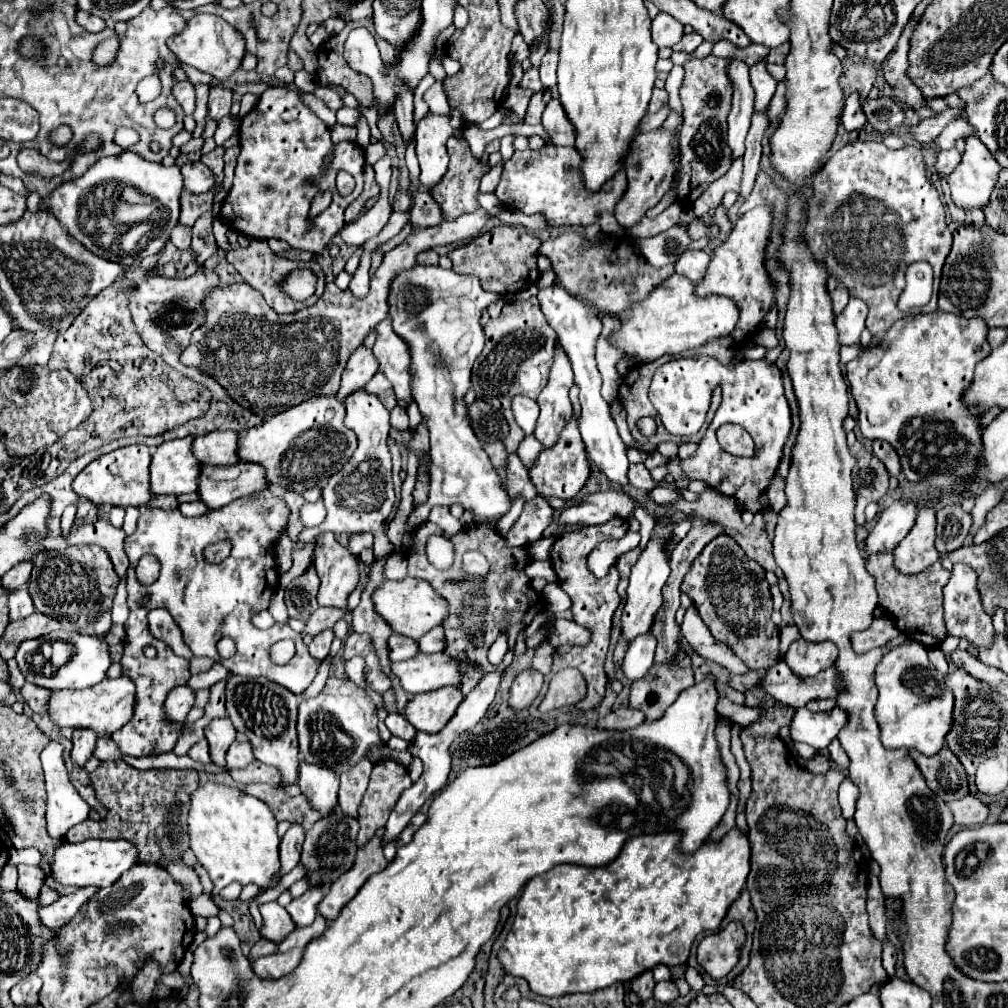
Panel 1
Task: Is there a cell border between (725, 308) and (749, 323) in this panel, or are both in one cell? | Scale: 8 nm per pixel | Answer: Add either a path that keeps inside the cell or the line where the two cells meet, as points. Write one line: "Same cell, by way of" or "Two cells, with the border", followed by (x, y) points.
Two cells, with the border (697, 284), (696, 290), (699, 295), (730, 297), (737, 302), (741, 310), (738, 325), (732, 336), (709, 341), (700, 350)

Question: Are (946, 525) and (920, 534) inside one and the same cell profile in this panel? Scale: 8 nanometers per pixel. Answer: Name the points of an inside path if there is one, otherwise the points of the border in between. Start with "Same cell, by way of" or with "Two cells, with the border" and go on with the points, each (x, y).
Two cells, with the border (937, 507), (937, 538), (935, 541), (935, 547), (942, 556)

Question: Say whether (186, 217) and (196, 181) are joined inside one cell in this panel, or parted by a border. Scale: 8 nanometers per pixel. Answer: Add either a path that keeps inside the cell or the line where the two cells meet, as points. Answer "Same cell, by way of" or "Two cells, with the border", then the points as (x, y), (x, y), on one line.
Two cells, with the border (184, 190), (189, 190), (191, 193), (194, 194), (202, 194), (207, 193), (210, 190), (215, 190)

